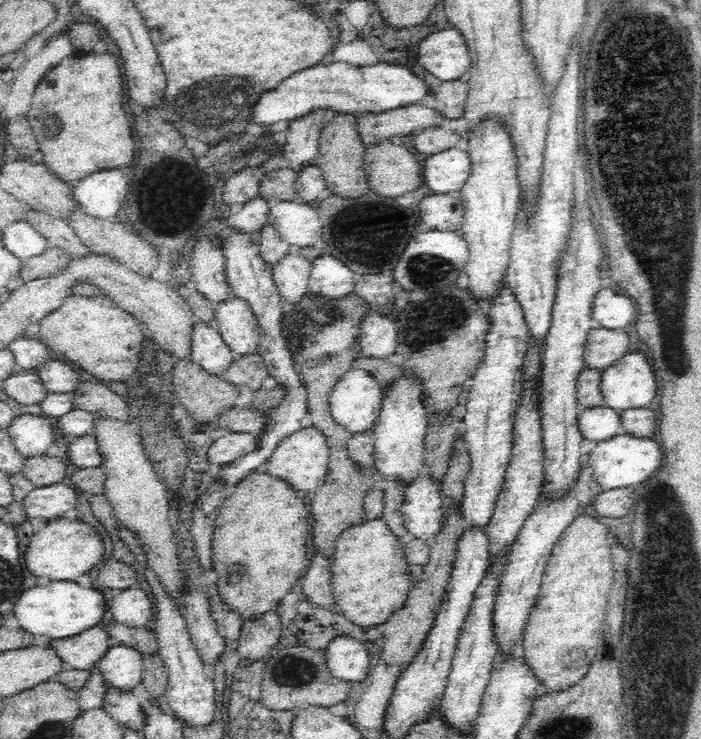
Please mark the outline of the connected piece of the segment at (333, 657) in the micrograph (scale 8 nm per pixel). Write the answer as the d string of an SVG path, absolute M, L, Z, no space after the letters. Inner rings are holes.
M334 637L325 649L327 665L334 677L341 681L357 682L370 673L370 654L363 641L354 637Z

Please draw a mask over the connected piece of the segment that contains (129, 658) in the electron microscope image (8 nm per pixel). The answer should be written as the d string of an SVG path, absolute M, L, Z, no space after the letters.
M126 645L111 646L95 664L104 680L118 691L131 692L143 679L144 657L135 648Z

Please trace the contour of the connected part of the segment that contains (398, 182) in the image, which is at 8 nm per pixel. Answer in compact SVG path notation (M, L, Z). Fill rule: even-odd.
M380 140L367 144L364 162L369 188L382 196L400 196L416 190L424 182L422 166L404 146Z

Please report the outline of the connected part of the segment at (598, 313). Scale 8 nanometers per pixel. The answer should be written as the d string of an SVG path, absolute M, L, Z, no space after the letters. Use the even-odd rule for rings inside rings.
M606 286L596 296L592 310L594 328L620 331L618 328L628 328L636 318L634 300L617 294Z

